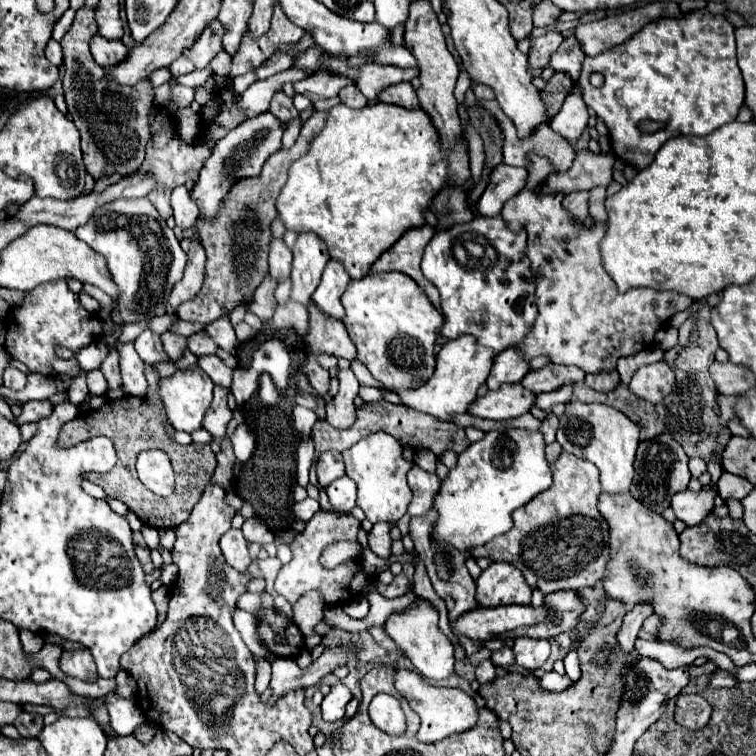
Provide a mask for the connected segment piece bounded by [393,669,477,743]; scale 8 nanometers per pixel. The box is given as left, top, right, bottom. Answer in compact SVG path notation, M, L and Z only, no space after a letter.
M395 669L393 681L395 681L395 689L409 701L409 707L421 717L421 729L417 733L417 739L421 739L423 743L441 741L453 733L467 731L477 723L477 705L473 697L463 693L461 689L429 685L419 673L411 669Z

